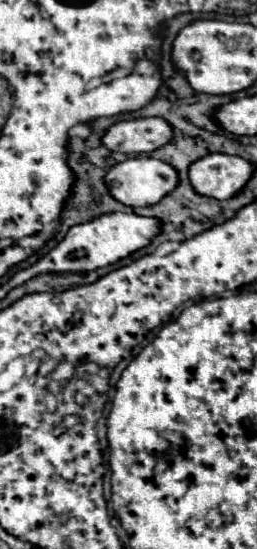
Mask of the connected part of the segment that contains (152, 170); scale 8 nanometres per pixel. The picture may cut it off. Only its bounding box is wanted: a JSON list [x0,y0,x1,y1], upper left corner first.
[105,157,177,207]

